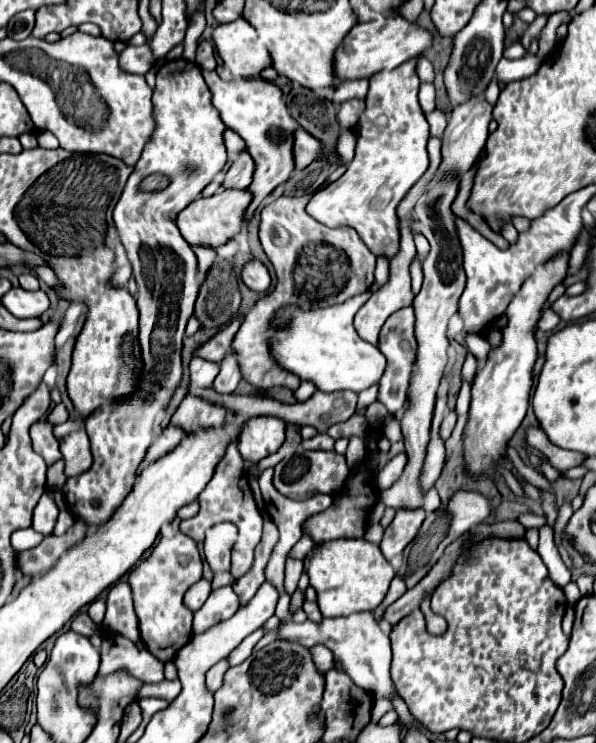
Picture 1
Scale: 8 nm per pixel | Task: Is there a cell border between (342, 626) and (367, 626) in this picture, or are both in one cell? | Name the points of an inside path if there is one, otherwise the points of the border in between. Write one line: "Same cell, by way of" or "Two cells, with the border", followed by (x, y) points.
Same cell, by way of (354, 625)

